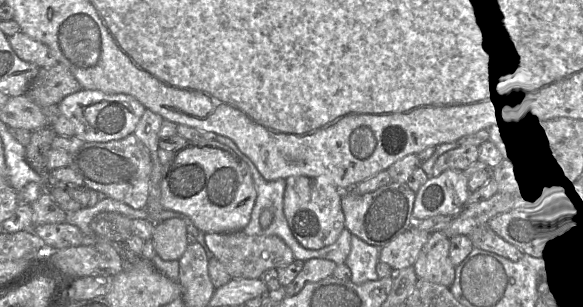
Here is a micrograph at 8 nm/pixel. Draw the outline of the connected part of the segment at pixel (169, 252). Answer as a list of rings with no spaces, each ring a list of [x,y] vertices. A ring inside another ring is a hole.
[[[179,218],[154,223],[152,239],[156,253],[165,261],[179,260],[187,246],[187,228]]]

